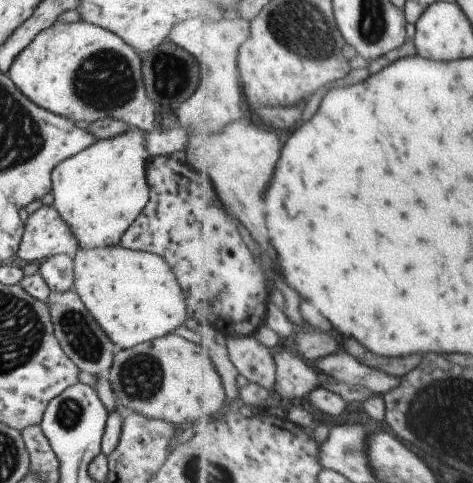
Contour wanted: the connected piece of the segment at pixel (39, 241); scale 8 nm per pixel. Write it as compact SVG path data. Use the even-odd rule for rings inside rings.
M53 204L42 205L31 213L24 223L18 258L27 263L41 262L60 253L74 258L80 246L70 226L64 222L64 218L60 218Z

